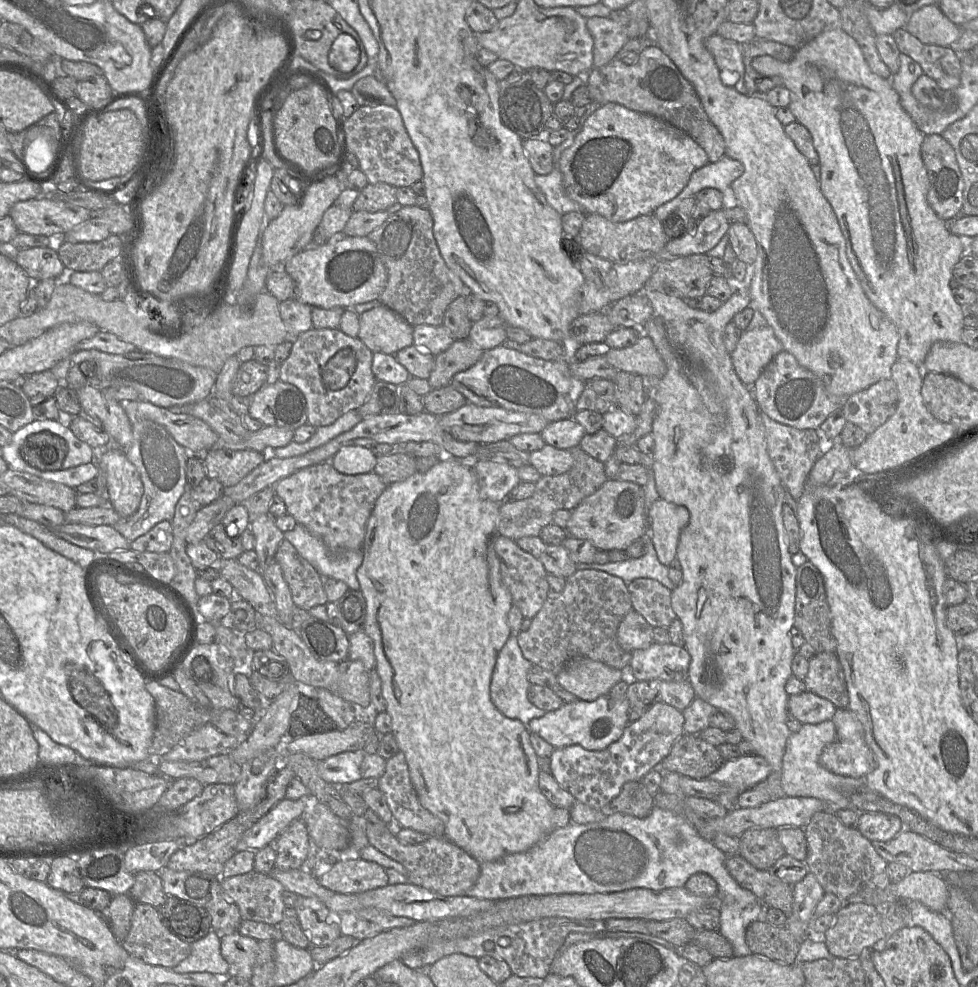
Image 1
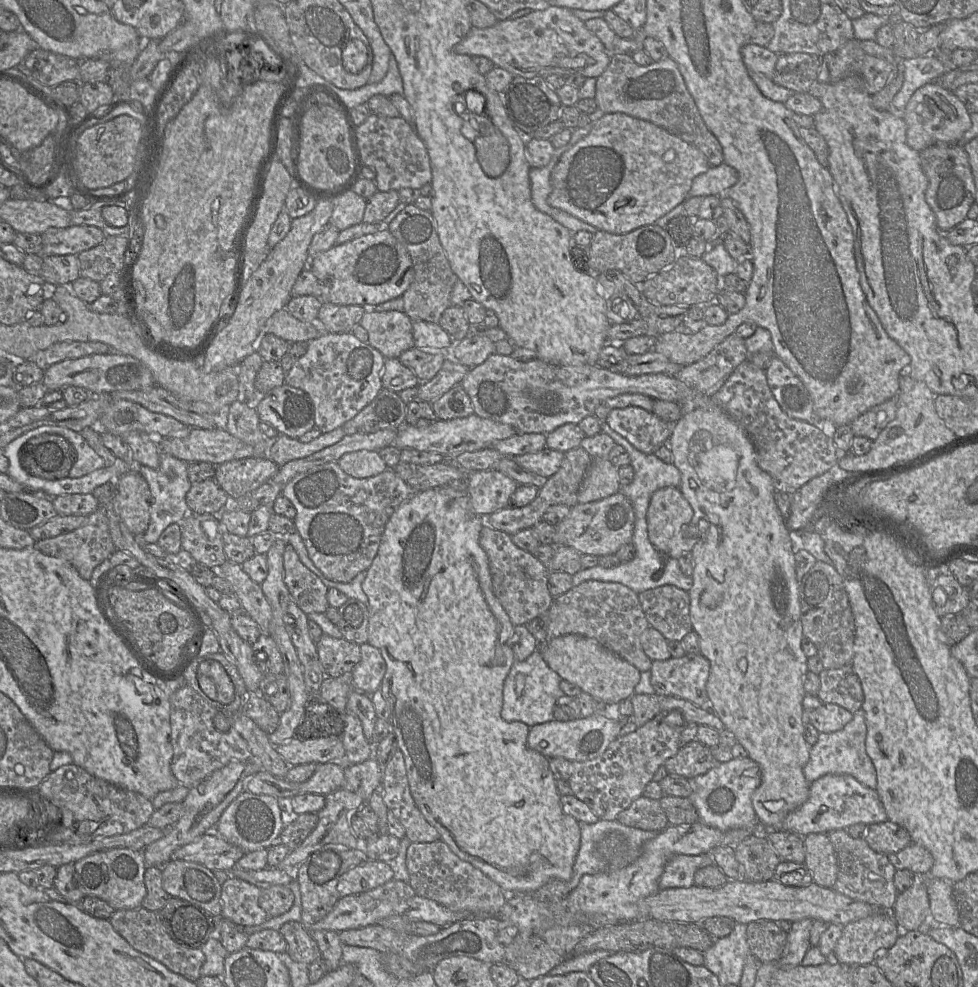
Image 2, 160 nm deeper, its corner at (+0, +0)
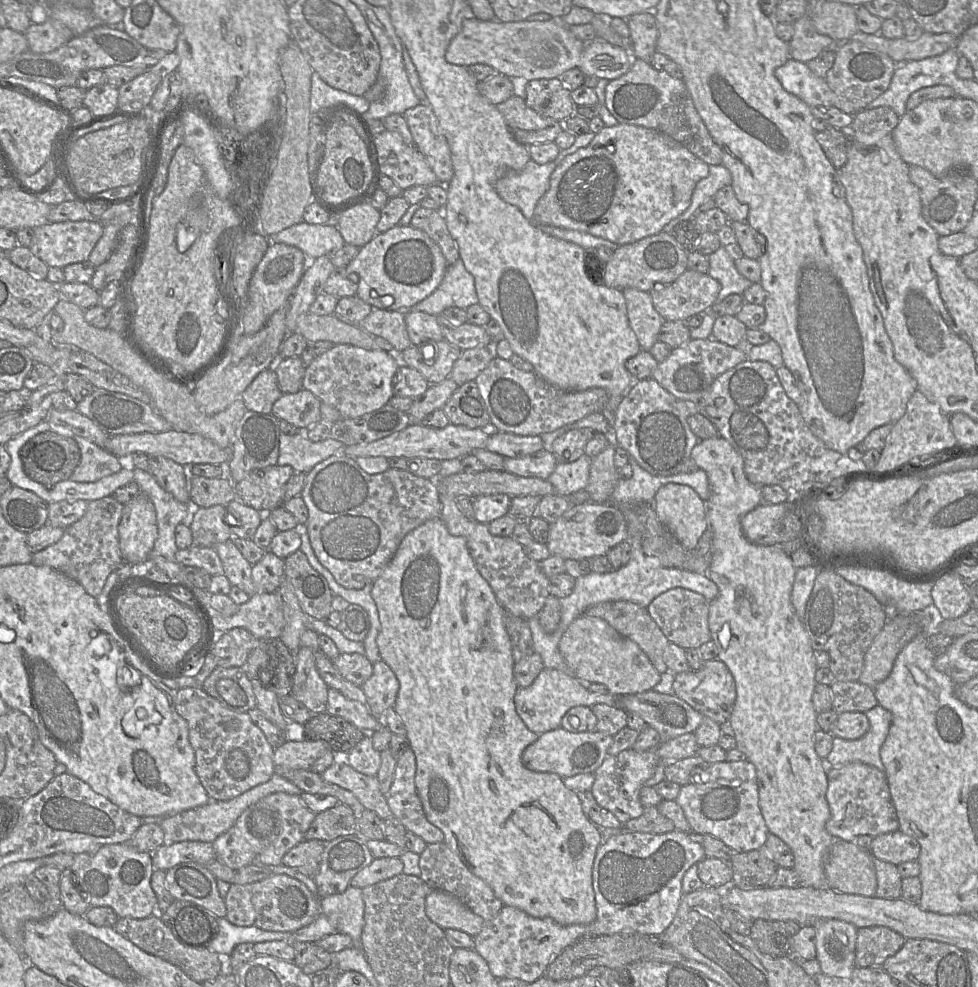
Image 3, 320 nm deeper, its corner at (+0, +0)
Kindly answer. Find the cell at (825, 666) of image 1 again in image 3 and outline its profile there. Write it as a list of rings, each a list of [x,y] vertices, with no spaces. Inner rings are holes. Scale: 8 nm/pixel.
[[[838,681],[831,686],[832,709],[843,712],[867,712],[878,705],[874,689],[860,681]]]

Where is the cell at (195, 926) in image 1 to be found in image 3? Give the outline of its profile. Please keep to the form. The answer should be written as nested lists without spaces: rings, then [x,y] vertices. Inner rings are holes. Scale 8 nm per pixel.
[[[176,900],[159,918],[183,944],[207,948],[217,934],[219,917],[193,902]]]

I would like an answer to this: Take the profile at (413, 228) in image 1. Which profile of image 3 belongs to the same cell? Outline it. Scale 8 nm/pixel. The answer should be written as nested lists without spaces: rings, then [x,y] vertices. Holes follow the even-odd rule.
[[[419,207],[410,222],[410,226],[425,232],[441,249],[447,265],[459,259],[459,249],[451,236],[441,210]]]

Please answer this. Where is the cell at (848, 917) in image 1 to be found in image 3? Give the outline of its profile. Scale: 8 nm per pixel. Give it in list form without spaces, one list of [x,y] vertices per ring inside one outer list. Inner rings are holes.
[[[872,926],[858,929],[855,967],[882,968],[888,957],[895,955],[906,939],[888,927]]]

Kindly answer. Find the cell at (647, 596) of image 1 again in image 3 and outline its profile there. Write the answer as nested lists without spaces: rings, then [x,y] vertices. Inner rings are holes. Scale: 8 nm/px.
[[[675,587],[654,598],[647,607],[652,619],[669,642],[688,648],[699,648],[712,639],[709,630],[710,600],[687,588]]]

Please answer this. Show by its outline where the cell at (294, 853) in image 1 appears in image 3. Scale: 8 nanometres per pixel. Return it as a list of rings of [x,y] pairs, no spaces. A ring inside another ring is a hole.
[[[338,803],[335,807],[316,814],[304,840],[332,841],[340,836],[356,835],[357,819],[351,808]]]

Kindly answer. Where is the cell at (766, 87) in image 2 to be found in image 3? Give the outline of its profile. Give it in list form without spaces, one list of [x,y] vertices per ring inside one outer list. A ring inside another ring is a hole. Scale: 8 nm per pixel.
[[[789,59],[775,70],[782,87],[810,107],[833,107],[834,93],[824,77],[814,75],[806,63]]]

